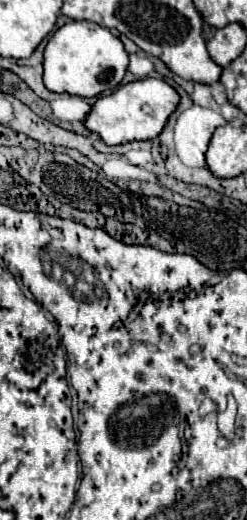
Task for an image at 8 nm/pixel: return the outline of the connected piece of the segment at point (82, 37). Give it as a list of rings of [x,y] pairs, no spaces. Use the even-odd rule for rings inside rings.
[[[69,21],[63,27],[55,31],[55,35],[49,39],[45,53],[43,53],[43,83],[49,91],[55,93],[69,93],[69,95],[79,95],[79,97],[97,97],[107,89],[115,89],[129,65],[129,55],[119,41],[109,29],[91,23],[91,21]]]

